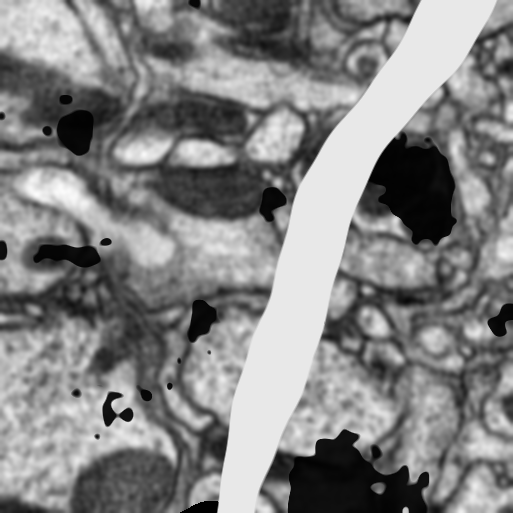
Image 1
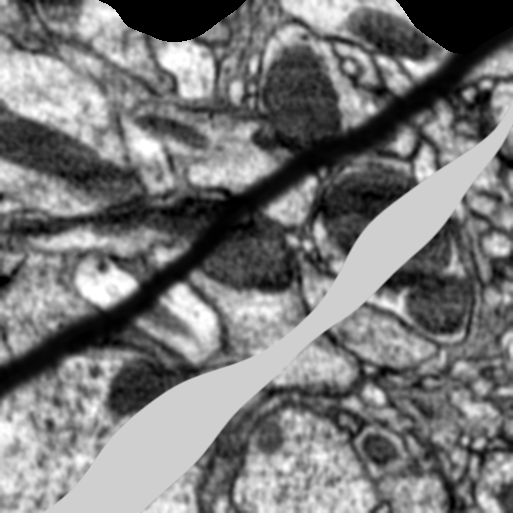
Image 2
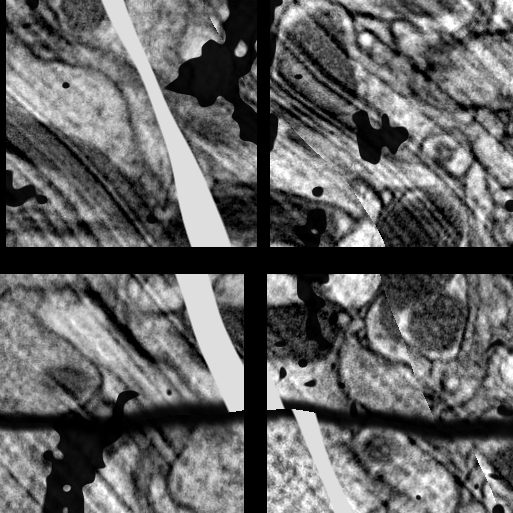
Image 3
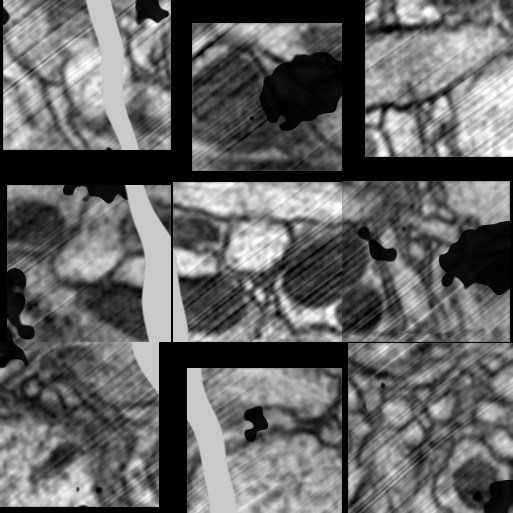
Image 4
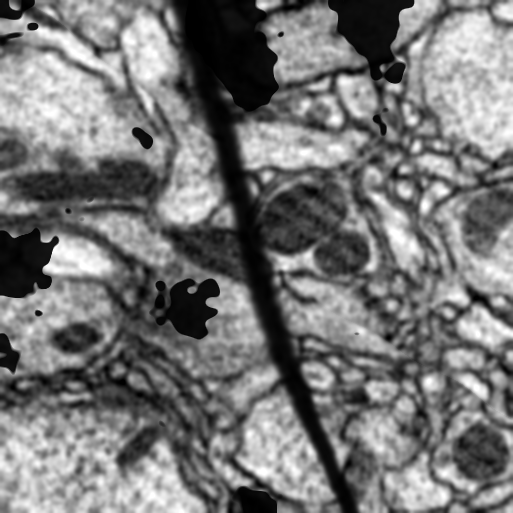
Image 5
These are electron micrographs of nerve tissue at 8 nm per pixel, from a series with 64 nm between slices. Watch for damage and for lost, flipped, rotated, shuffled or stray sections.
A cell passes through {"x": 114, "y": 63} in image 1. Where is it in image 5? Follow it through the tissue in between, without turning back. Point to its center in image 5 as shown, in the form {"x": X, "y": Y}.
{"x": 12, "y": 25}

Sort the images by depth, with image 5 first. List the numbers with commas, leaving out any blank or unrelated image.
5, 4, 1, 3, 2

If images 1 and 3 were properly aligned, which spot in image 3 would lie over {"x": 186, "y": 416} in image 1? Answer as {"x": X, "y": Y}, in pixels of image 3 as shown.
{"x": 165, "y": 508}

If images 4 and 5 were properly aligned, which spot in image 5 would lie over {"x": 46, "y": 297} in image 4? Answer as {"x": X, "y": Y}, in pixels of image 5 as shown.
{"x": 143, "y": 249}

